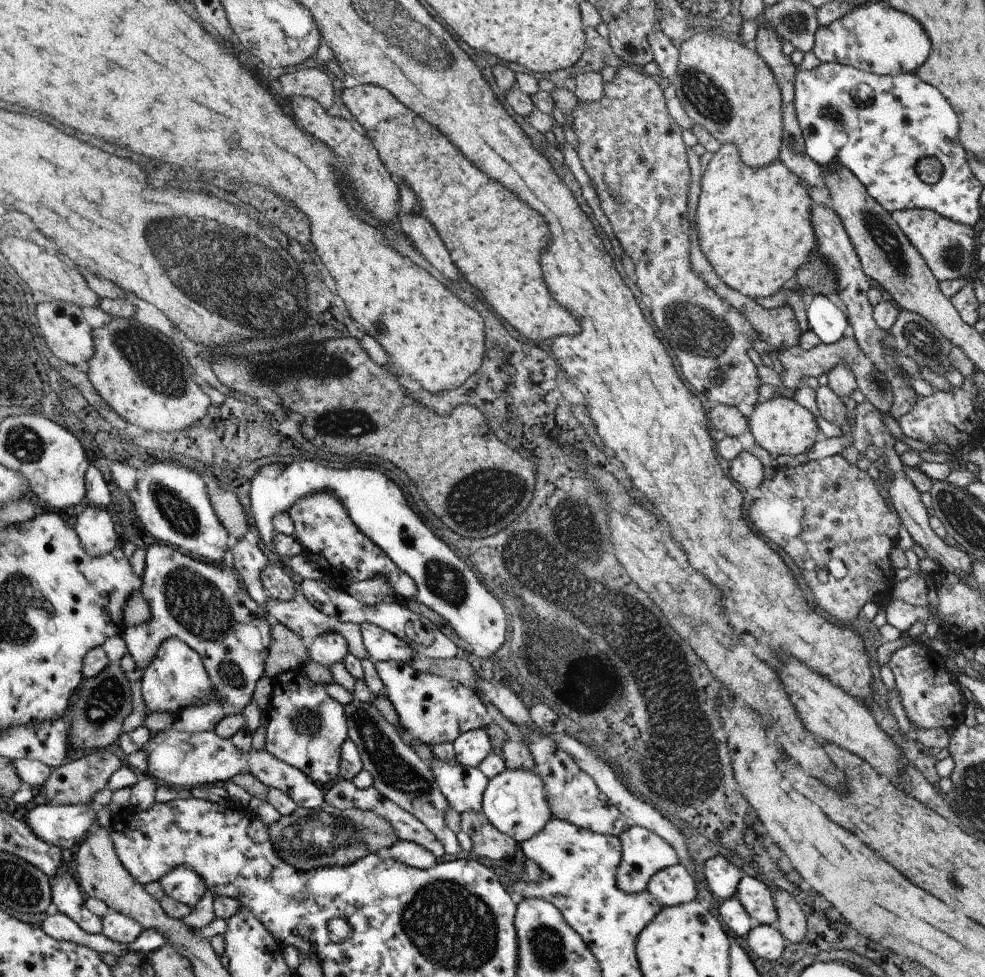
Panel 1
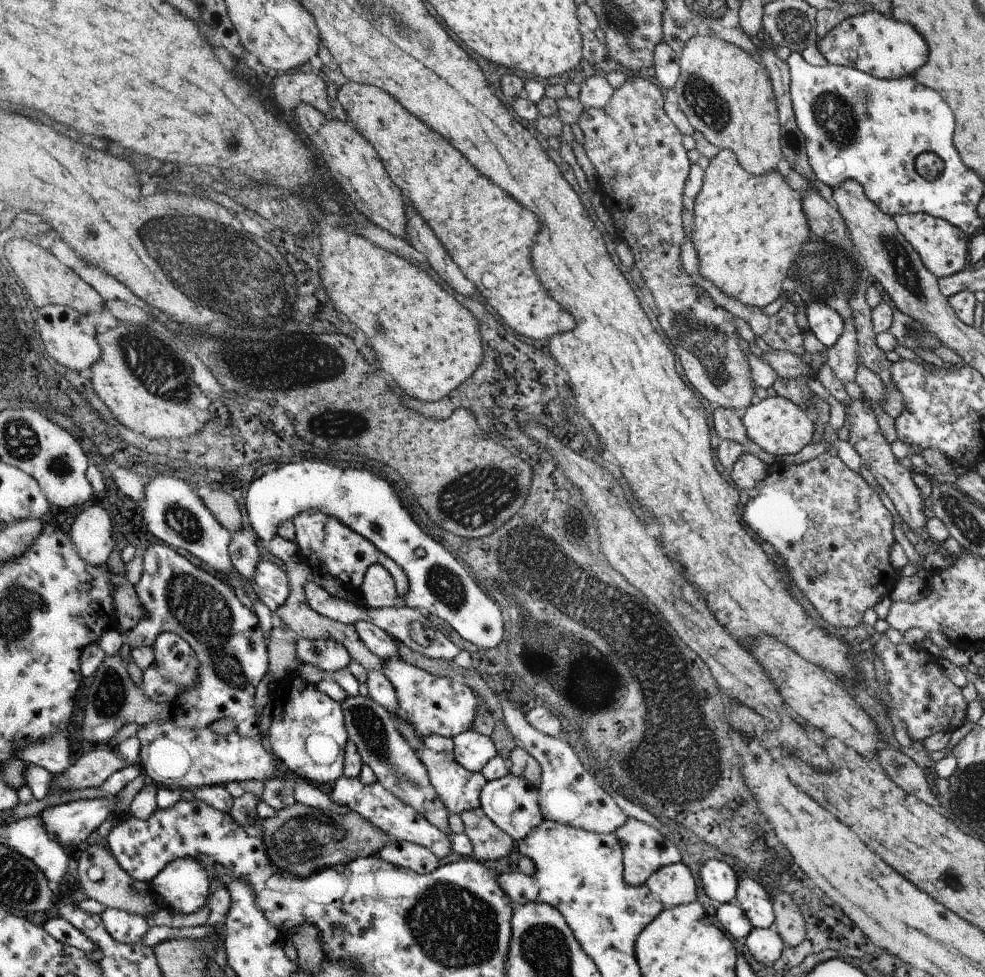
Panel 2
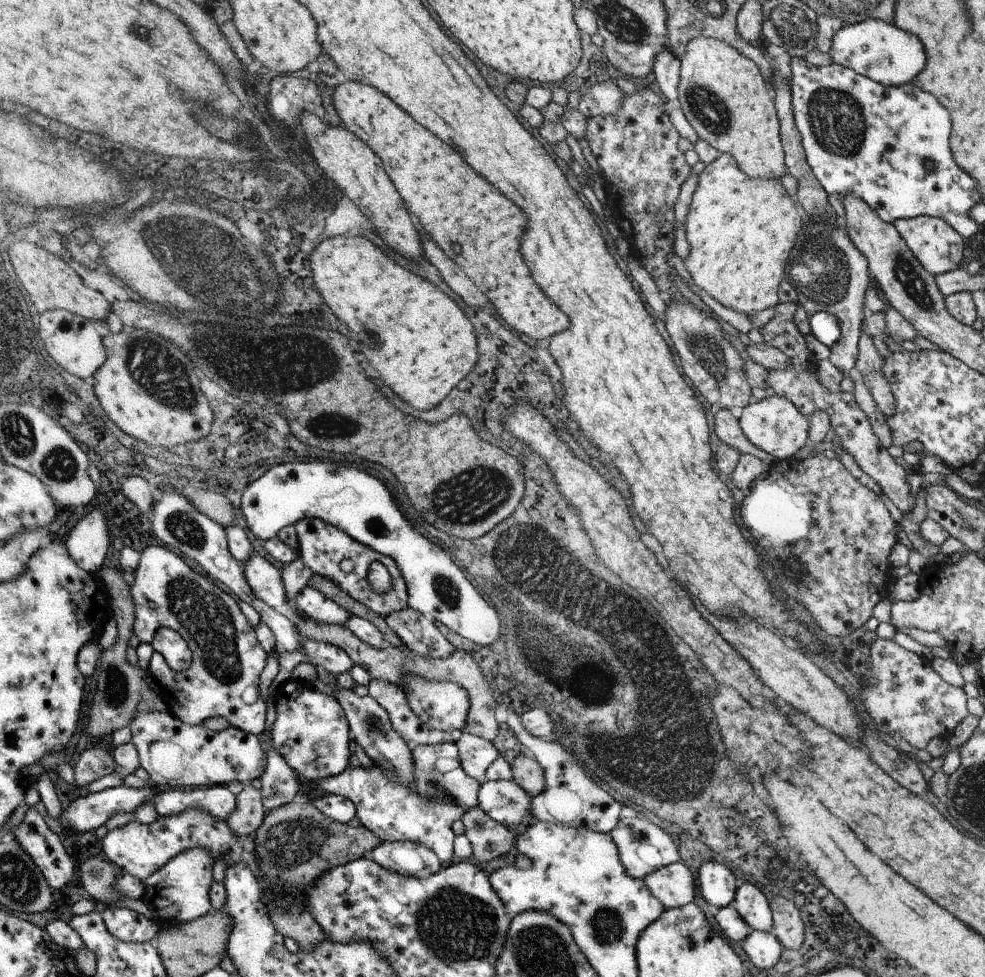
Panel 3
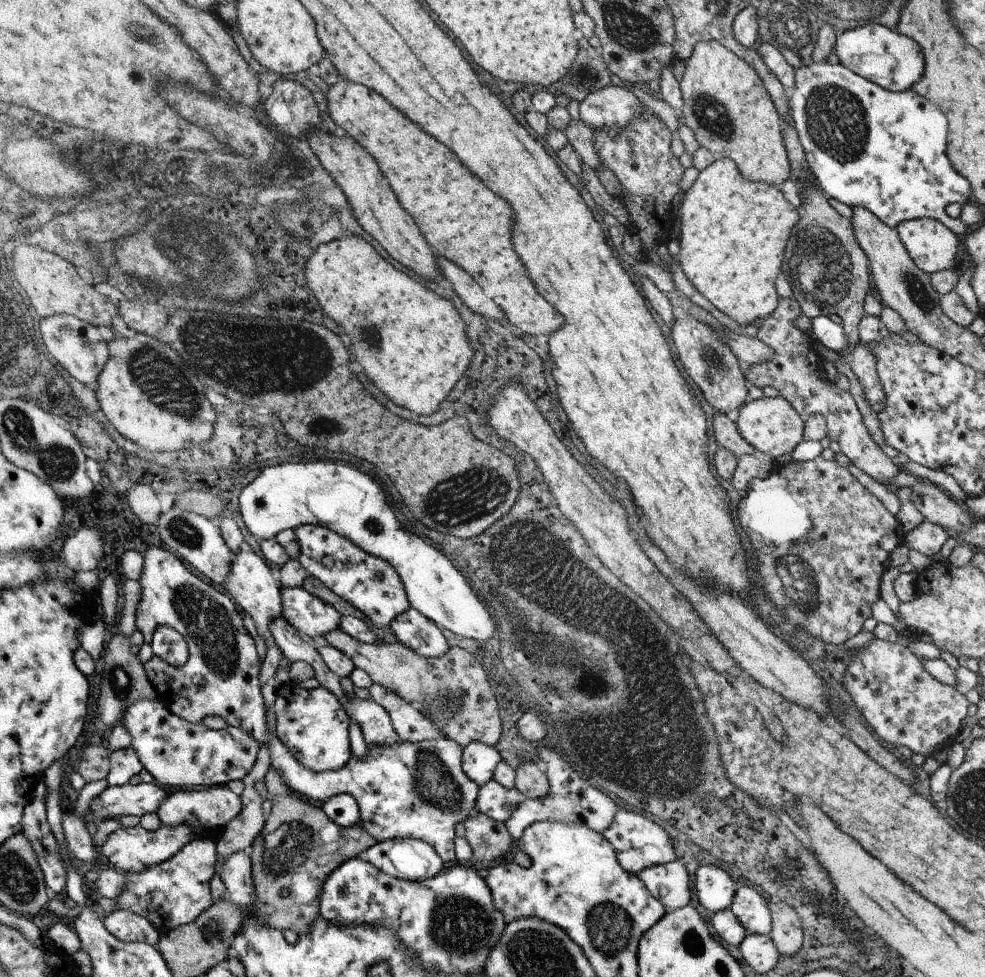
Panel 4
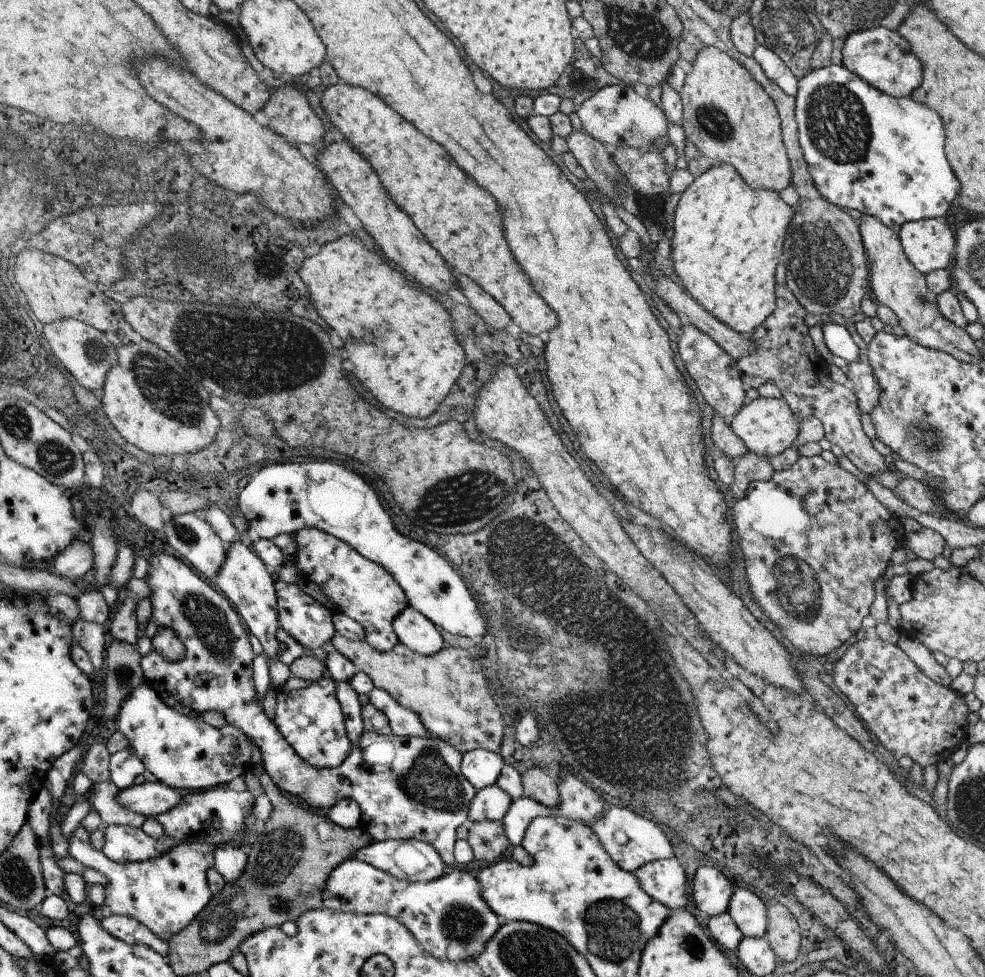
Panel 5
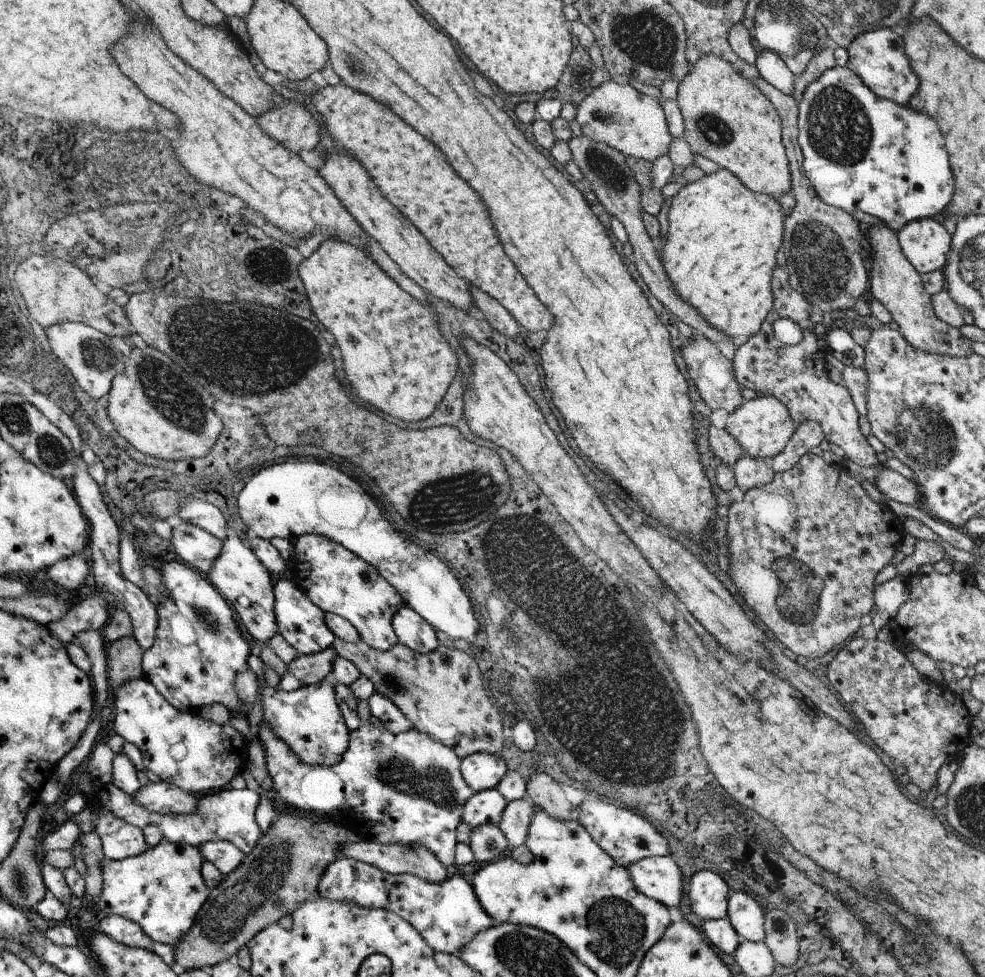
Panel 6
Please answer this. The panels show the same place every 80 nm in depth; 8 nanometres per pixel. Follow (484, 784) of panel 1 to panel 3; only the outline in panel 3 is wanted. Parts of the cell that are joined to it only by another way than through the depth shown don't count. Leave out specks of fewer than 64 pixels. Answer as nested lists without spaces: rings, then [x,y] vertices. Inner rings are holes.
[[[454,743],[418,745],[411,753],[415,764],[415,783],[417,784],[414,789],[397,781],[391,781],[383,774],[381,768],[374,766],[371,769],[363,769],[360,765],[352,766],[338,776],[322,779],[315,784],[319,785],[320,794],[342,795],[351,800],[361,824],[366,825],[366,828],[374,832],[382,843],[410,840],[433,849],[440,857],[441,862],[448,862],[455,855],[453,844],[456,842],[456,835],[452,824],[470,809],[479,806],[481,783],[462,768],[460,753]]]

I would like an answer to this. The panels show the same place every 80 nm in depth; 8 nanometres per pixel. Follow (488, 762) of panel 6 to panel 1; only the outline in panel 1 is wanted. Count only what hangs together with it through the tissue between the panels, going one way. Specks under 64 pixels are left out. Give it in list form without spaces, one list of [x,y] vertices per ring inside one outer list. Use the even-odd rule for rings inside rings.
[[[484,728],[465,732],[451,745],[455,750],[458,764],[465,767],[478,767],[492,748]]]

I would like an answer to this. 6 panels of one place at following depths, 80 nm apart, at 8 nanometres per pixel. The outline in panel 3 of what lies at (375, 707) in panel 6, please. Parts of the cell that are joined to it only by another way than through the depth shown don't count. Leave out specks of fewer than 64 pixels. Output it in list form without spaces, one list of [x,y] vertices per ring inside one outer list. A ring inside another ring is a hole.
[[[371,679],[368,688],[369,695],[386,710],[393,727],[404,740],[414,740],[419,745],[441,745],[457,740],[457,734],[429,729],[410,710],[406,695],[398,685],[384,679]]]

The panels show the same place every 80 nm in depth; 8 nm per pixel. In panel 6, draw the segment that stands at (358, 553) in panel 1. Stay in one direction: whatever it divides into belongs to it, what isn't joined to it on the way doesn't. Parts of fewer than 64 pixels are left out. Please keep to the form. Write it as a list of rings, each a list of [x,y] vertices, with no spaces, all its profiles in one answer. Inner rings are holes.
[[[316,533],[293,540],[298,565],[292,581],[308,593],[315,605],[324,612],[334,613],[349,620],[361,635],[361,641],[379,651],[389,651],[399,642],[394,632],[393,616],[405,605],[405,599],[378,572],[374,565],[362,560],[345,545],[338,544]]]

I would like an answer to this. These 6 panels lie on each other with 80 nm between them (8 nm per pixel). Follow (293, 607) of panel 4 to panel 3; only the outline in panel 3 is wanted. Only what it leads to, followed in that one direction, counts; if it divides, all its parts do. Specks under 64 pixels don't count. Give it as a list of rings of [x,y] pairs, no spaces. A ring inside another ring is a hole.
[[[306,585],[297,595],[297,610],[317,623],[341,624],[349,622],[352,614],[327,598],[320,590]]]

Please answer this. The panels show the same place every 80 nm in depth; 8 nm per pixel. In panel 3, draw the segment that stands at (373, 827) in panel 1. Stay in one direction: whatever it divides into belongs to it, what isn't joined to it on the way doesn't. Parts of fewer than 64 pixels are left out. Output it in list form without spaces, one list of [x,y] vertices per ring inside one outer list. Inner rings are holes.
[[[304,798],[272,809],[265,815],[254,836],[259,856],[256,870],[260,870],[260,888],[268,916],[284,937],[296,940],[301,951],[307,953],[325,940],[325,933],[308,911],[286,913],[285,896],[296,889],[303,891],[310,888],[326,871],[366,856],[382,842],[366,825],[361,824],[357,816],[351,823],[342,824],[327,817]]]

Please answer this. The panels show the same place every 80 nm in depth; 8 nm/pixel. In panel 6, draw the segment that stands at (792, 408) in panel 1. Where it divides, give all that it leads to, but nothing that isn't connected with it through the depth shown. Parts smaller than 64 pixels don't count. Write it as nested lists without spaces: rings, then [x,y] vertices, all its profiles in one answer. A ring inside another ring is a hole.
[[[768,395],[744,401],[726,420],[725,429],[742,445],[751,457],[762,457],[769,461],[780,455],[796,434],[796,424],[790,416],[789,408],[775,396]]]

